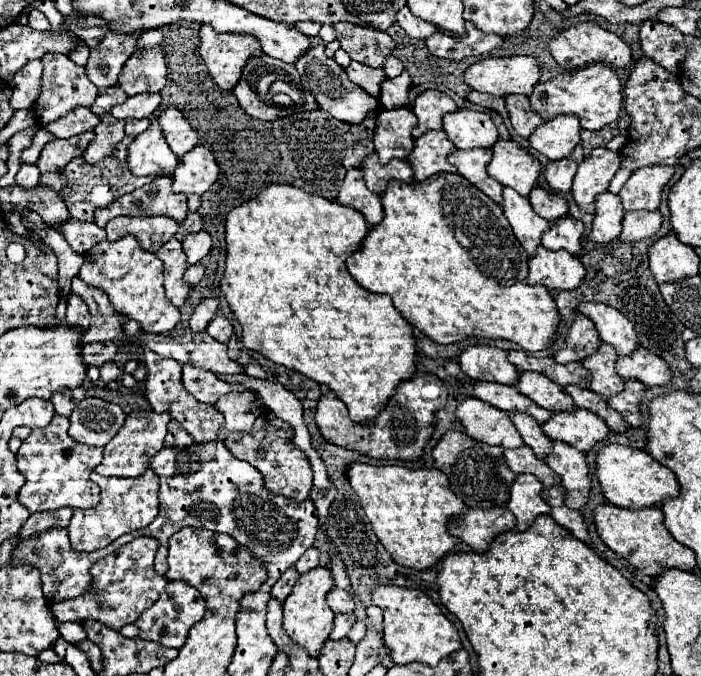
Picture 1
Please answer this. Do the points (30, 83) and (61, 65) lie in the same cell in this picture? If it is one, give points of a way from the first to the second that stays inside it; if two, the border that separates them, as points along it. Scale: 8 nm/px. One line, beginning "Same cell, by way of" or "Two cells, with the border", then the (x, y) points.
Two cells, with the border (32, 109), (41, 92), (41, 81), (43, 72), (43, 64), (41, 63), (41, 59)

